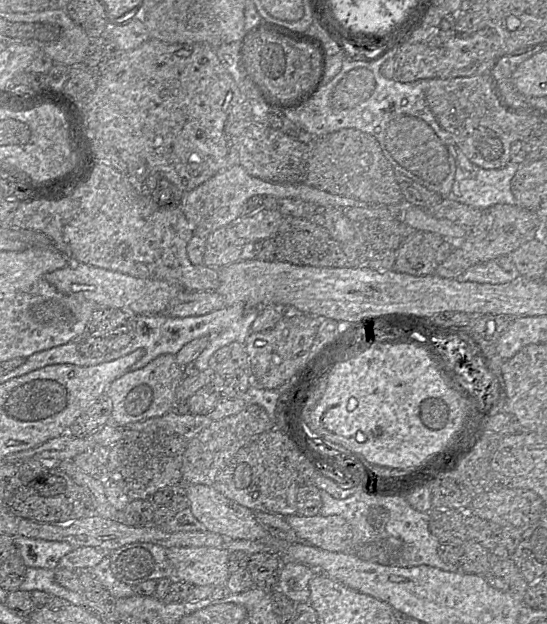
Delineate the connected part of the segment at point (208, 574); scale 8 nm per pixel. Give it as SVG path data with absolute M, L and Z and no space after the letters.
M171 547L167 548L166 552L173 566L174 579L188 582L194 586L218 586L226 584L230 576L229 551L226 547Z

